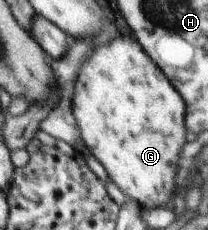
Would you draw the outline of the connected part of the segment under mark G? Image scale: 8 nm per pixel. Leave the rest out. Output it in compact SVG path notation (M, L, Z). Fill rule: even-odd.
M119 34L117 39L91 50L93 55L83 63L71 97L72 113L77 121L80 137L91 155L103 165L109 179L139 207L156 209L175 197L176 177L180 153L187 143L185 133L185 102L171 85L167 76L149 59L134 37Z

